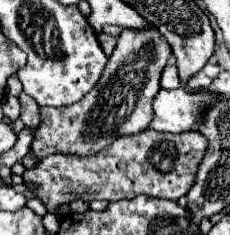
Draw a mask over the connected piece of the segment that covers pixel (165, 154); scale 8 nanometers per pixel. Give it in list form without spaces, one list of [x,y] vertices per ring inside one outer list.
[[[147,130],[135,136],[119,136],[119,140],[111,142],[95,156],[47,156],[35,168],[25,170],[23,178],[25,182],[39,186],[35,196],[45,202],[47,212],[57,212],[61,204],[69,204],[73,200],[115,202],[135,198],[139,194],[179,200],[191,188],[205,150],[207,138],[197,130],[181,132],[177,136]]]

